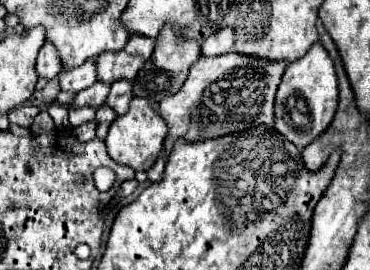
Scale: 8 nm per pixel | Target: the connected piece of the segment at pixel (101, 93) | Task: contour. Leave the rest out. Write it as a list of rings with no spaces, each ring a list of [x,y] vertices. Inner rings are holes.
[[[95,82],[89,90],[81,90],[75,100],[73,100],[73,106],[75,108],[81,108],[81,106],[101,106],[105,100],[107,100],[107,94],[109,94],[109,84],[105,82]]]

